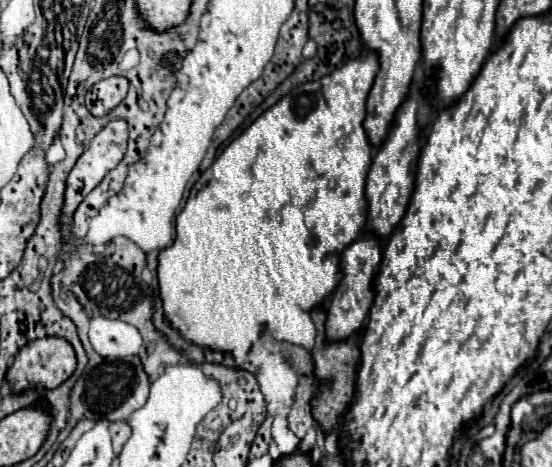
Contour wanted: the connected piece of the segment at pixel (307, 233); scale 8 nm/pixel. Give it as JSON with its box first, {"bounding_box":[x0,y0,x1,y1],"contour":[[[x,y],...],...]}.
{"bounding_box":[158,53,378,353],"contour":[[[368,53],[364,59],[352,59],[342,69],[322,77],[320,81],[308,81],[304,85],[294,87],[288,95],[284,95],[274,107],[264,111],[242,135],[238,135],[218,157],[216,161],[200,175],[196,185],[190,191],[190,197],[176,217],[176,236],[174,243],[160,251],[158,255],[158,285],[164,317],[172,329],[180,333],[186,341],[196,347],[212,349],[220,353],[242,351],[248,353],[254,337],[262,335],[264,329],[274,323],[278,317],[292,313],[296,307],[310,313],[314,307],[328,301],[332,291],[340,279],[340,255],[348,245],[352,245],[364,229],[366,223],[366,197],[364,197],[364,181],[368,175],[368,165],[372,161],[372,147],[364,133],[364,117],[366,117],[366,97],[378,73],[378,59],[374,53]]]}

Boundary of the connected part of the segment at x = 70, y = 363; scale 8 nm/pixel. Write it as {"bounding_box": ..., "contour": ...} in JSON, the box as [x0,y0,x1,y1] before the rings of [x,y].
{"bounding_box":[6,337,76,395],"contour":[[[44,337],[26,343],[18,351],[14,363],[6,371],[6,381],[16,395],[22,395],[28,389],[48,391],[56,389],[62,381],[66,381],[74,369],[76,369],[76,355],[72,353],[72,345],[68,345],[68,341],[64,341],[62,337]]]}

